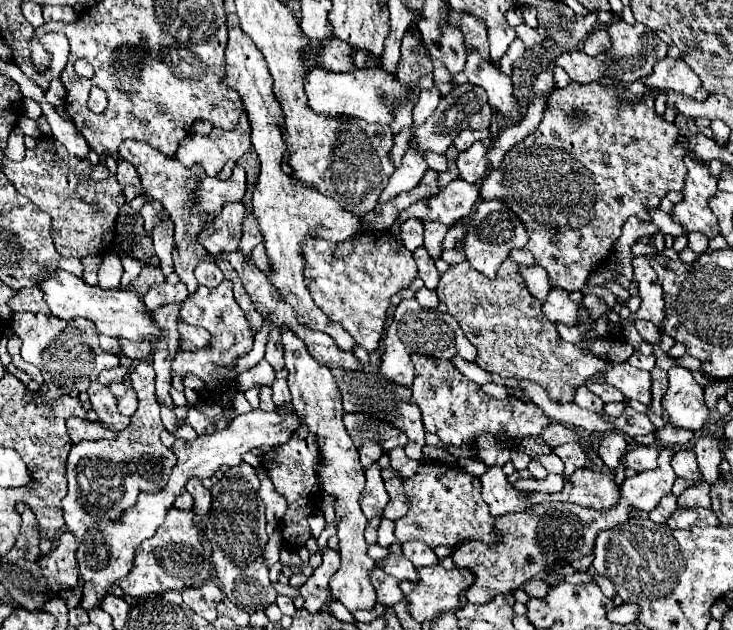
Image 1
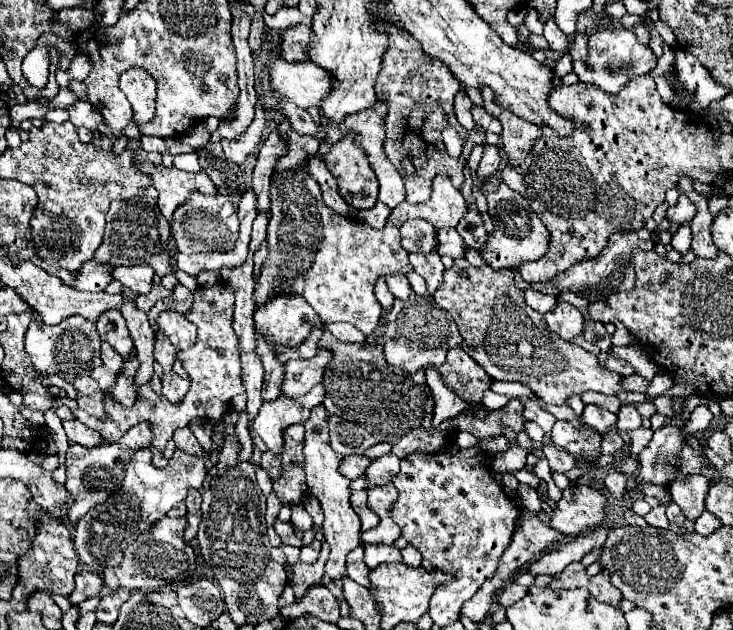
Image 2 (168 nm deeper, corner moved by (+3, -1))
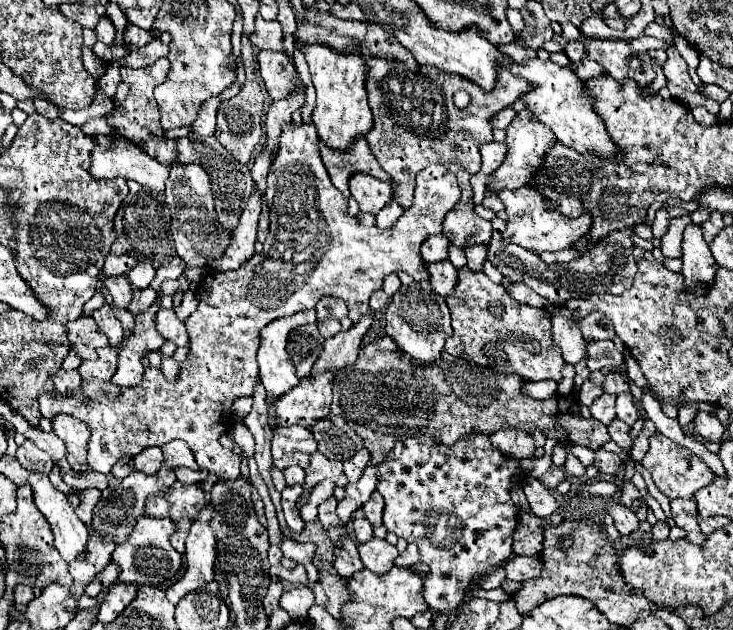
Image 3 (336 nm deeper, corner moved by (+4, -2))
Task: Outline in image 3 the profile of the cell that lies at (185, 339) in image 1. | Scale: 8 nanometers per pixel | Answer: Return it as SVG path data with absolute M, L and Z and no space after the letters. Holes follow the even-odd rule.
M159 310L155 314L155 326L157 326L159 334L165 340L175 342L177 346L187 346L189 344L189 336L187 336L185 324L177 320L177 316L173 314L173 310Z

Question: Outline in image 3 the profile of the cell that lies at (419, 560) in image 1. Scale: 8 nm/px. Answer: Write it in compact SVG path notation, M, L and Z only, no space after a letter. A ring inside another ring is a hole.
M409 544L407 550L395 558L395 566L401 566L401 568L411 568L417 562L421 562L421 556L415 544Z

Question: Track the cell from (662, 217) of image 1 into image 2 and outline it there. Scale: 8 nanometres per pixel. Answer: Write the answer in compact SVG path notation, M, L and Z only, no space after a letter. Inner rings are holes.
M680 195L678 205L668 207L666 211L666 219L670 221L670 225L688 225L690 219L694 219L694 215L696 215L696 207L690 201L686 201L684 195Z

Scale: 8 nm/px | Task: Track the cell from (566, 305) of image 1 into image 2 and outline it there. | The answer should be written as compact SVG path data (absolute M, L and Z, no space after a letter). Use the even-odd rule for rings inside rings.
M556 303L554 309L548 311L544 317L550 331L558 333L566 341L572 341L584 329L584 317L580 309L572 307L570 303Z

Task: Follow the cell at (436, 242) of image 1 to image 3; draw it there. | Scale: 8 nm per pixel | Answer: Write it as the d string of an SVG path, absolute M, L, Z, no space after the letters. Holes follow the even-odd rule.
M487 244L469 246L469 248L465 248L465 254L467 254L467 266L473 272L483 270L483 264L485 264L485 258L487 258Z

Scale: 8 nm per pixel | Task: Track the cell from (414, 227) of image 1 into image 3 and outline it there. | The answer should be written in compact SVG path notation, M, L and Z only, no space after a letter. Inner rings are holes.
M435 234L435 236L429 236L423 246L421 246L421 254L423 254L423 260L425 262L441 262L441 260L447 260L449 258L449 250L447 250L447 238L443 234Z

